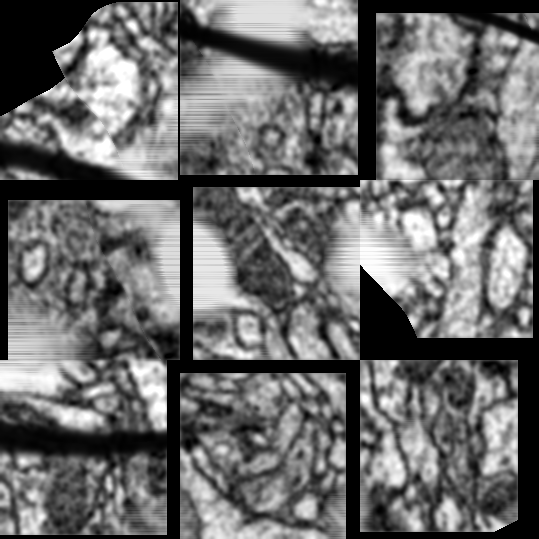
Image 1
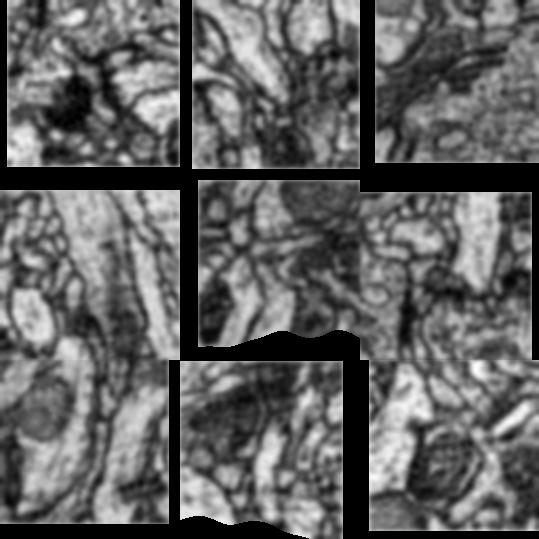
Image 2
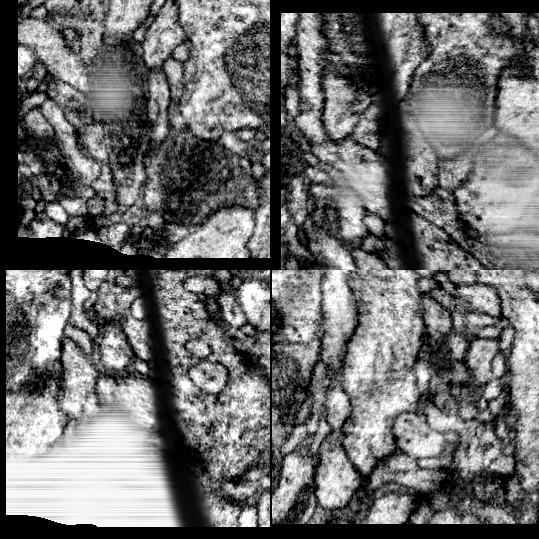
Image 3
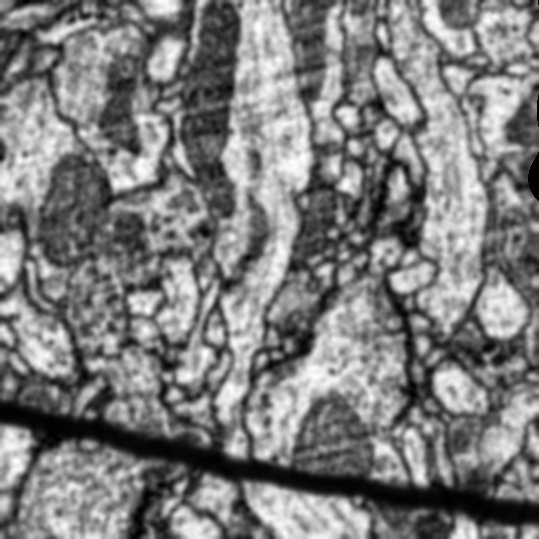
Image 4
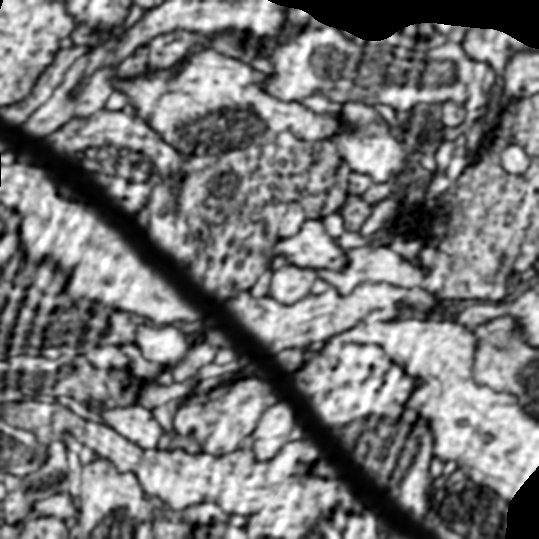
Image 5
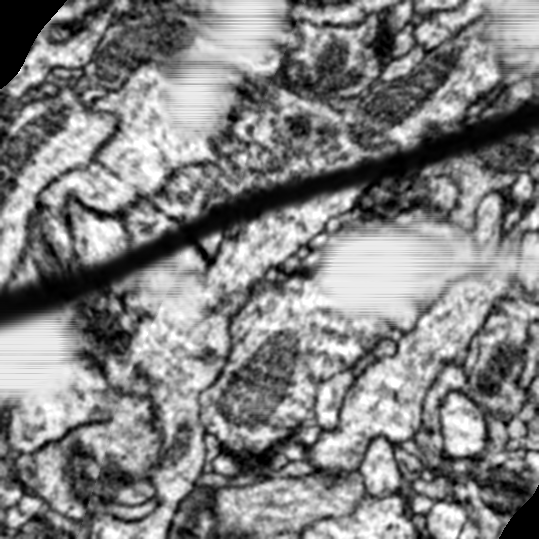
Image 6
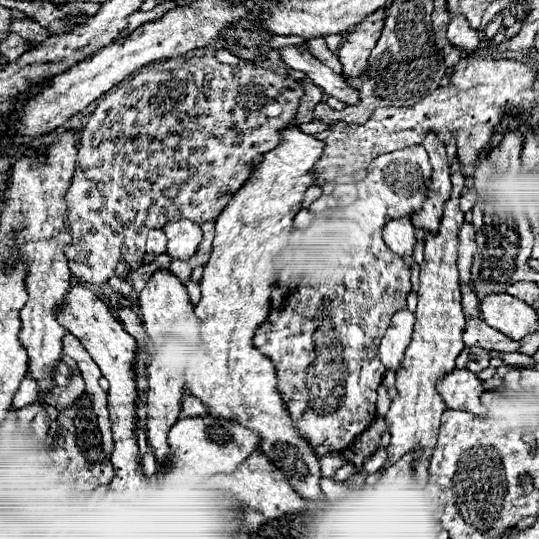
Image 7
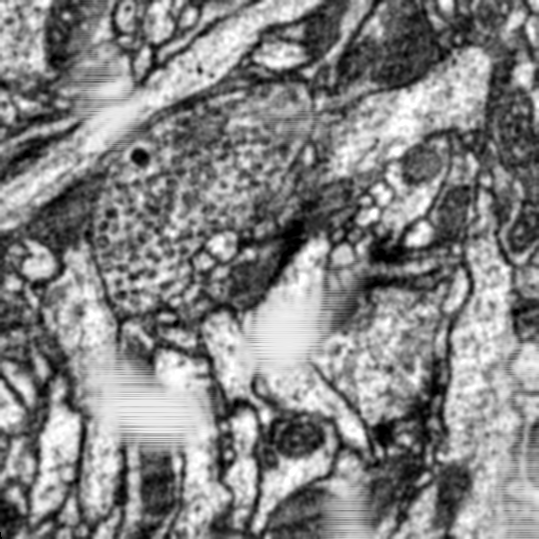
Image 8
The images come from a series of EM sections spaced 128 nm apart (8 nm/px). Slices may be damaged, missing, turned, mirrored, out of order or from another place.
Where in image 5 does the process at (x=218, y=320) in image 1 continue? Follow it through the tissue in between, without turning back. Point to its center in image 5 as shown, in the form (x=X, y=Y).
(x=159, y=345)

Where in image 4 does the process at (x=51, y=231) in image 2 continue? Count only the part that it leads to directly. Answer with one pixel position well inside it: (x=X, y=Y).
(x=323, y=420)

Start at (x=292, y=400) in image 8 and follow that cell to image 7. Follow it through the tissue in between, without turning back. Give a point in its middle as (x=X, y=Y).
(x=223, y=374)

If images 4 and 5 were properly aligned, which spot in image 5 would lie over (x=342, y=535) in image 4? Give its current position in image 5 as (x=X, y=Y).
(x=507, y=454)

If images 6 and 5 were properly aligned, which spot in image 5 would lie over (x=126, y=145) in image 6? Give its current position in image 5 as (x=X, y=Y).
(x=302, y=115)

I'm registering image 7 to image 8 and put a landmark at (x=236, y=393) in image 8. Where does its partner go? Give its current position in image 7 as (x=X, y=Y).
(x=172, y=378)

